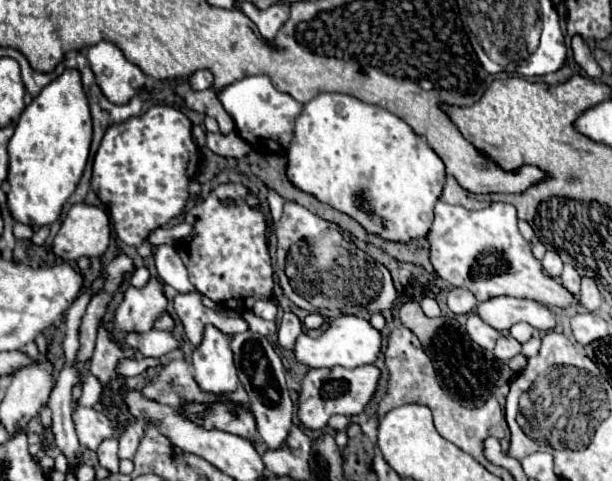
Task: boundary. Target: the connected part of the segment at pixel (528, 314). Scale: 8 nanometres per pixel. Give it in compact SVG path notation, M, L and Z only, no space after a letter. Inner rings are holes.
M497 296L477 306L477 314L487 322L491 328L505 332L517 322L527 322L541 332L551 332L557 328L557 318L549 310L535 300L527 298L513 298L513 296Z

